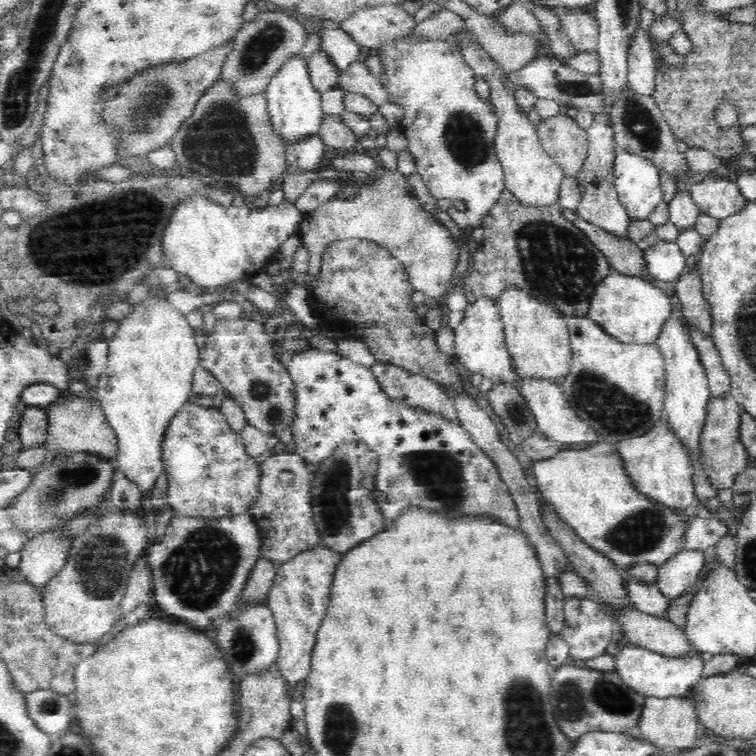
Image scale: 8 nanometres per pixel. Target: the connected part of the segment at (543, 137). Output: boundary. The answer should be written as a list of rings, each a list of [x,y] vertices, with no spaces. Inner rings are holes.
[[[566,114],[541,118],[536,125],[542,148],[558,163],[565,176],[576,177],[588,154],[587,132]]]

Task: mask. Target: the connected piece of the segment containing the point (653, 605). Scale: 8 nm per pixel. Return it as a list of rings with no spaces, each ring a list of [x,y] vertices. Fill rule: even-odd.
[[[629,568],[622,569],[622,587],[634,607],[646,614],[664,617],[669,598],[662,594],[655,582],[644,582],[635,577]]]

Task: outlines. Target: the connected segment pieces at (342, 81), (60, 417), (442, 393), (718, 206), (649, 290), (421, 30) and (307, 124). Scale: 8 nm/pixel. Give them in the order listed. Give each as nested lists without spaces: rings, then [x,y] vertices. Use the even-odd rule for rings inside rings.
[[[358,58],[346,68],[338,68],[337,87],[370,97],[377,105],[386,104],[380,79],[376,78],[370,68]]]
[[[65,393],[60,401],[55,402],[53,406],[46,409],[49,414],[49,427],[47,442],[45,444],[47,455],[46,461],[51,460],[52,452],[54,450],[71,450],[74,453],[86,453],[92,457],[102,459],[112,465],[115,465],[115,458],[118,456],[118,439],[115,430],[107,421],[106,415],[103,413],[100,401],[96,398],[81,398],[75,396],[68,396]]]
[[[377,362],[372,366],[371,371],[386,394],[394,400],[439,412],[449,419],[458,419],[455,400],[436,381],[421,374],[412,374],[387,362]]]
[[[722,175],[716,178],[700,177],[689,191],[701,213],[718,220],[740,214],[749,202],[736,181],[730,181]]]
[[[608,274],[590,294],[586,315],[597,322],[610,336],[624,343],[655,343],[662,322],[670,316],[670,297],[634,275]]]
[[[446,10],[438,12],[426,19],[420,20],[415,24],[413,30],[425,38],[441,38],[446,40],[446,36],[454,30],[462,31],[466,24],[465,16],[456,12]]]
[[[299,52],[290,54],[282,66],[270,76],[266,86],[267,105],[274,130],[277,130],[290,143],[300,136],[318,133],[320,126],[321,93],[316,90],[309,69],[309,61]]]

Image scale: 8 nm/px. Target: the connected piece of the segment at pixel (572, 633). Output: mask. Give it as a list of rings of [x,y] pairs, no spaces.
[[[570,597],[565,602],[564,628],[559,632],[559,636],[568,645],[570,658],[574,660],[590,660],[602,656],[612,640],[614,626],[609,623],[606,612],[598,606],[598,602],[590,599]]]

